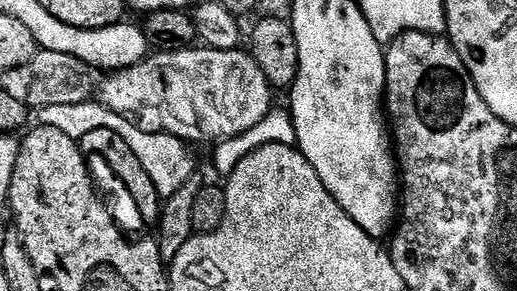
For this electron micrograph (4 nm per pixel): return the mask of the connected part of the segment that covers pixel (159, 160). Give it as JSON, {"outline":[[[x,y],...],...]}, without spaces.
{"outline":[[[87,102],[84,104],[73,104],[72,106],[48,106],[37,111],[37,121],[44,126],[56,126],[56,130],[68,134],[68,138],[79,142],[92,130],[112,130],[112,134],[120,134],[128,146],[132,149],[132,154],[140,159],[140,164],[152,178],[153,185],[161,199],[167,199],[175,194],[180,187],[191,177],[196,168],[192,156],[187,148],[187,143],[176,136],[162,130],[158,132],[146,132],[133,124],[133,119],[126,117],[123,113],[108,110],[103,104],[97,102]]]}

